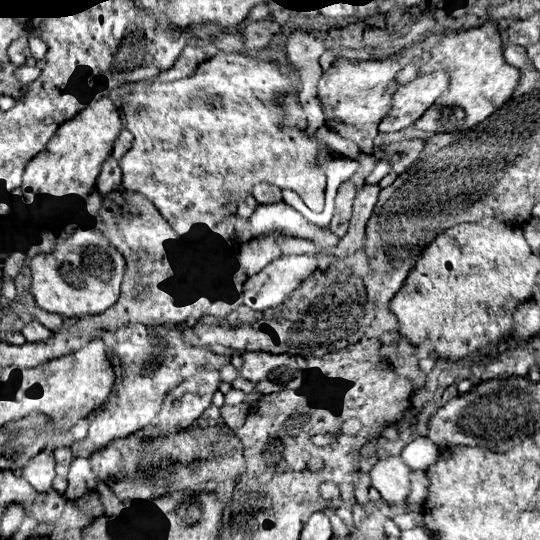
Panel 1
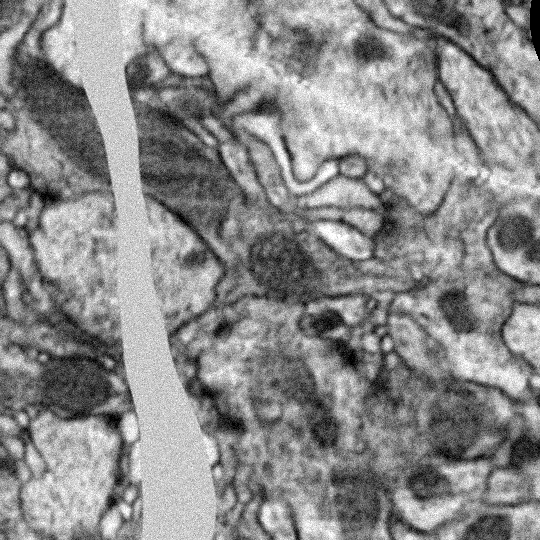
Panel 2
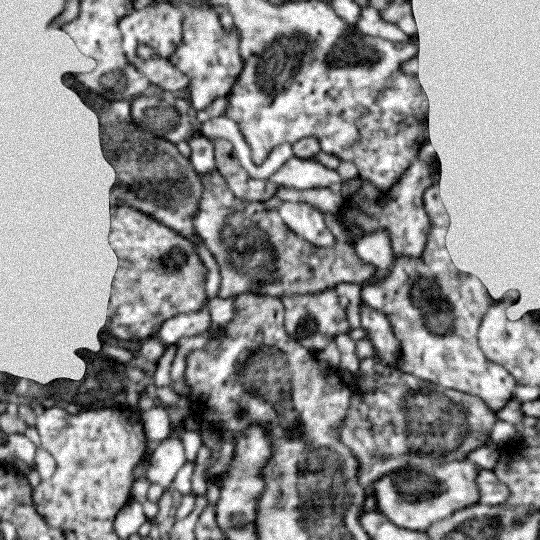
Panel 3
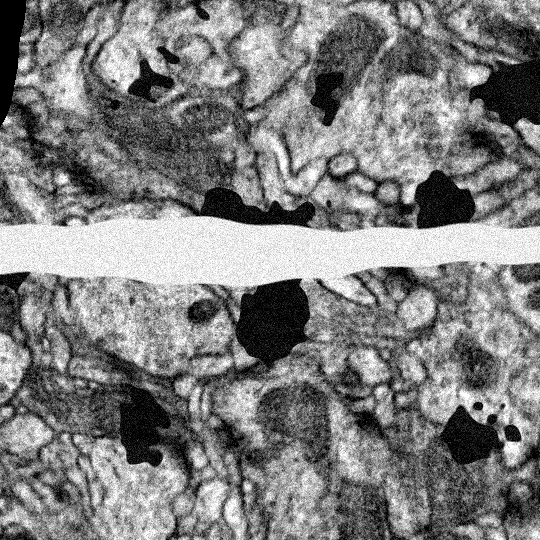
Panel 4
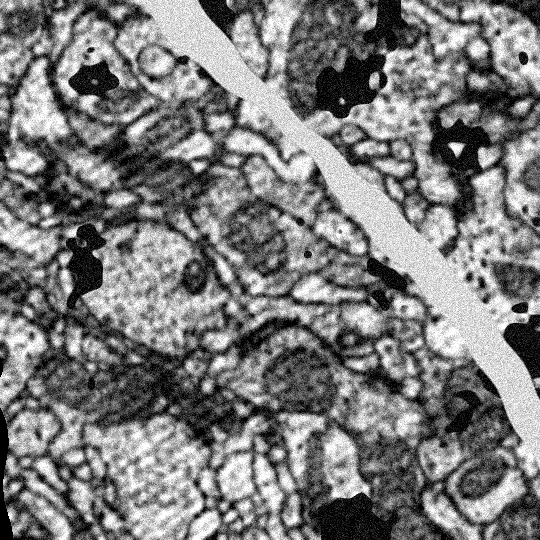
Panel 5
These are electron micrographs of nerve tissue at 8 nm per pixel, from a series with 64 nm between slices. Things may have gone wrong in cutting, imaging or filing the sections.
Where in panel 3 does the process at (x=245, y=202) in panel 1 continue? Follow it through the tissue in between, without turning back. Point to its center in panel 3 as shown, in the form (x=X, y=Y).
(x=331, y=161)

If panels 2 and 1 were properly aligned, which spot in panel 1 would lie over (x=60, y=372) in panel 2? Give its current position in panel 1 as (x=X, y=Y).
(x=517, y=394)

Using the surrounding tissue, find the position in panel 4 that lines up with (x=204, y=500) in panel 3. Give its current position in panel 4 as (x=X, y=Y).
(x=254, y=531)

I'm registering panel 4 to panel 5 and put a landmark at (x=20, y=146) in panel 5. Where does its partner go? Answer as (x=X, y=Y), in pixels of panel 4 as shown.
(x=49, y=123)

